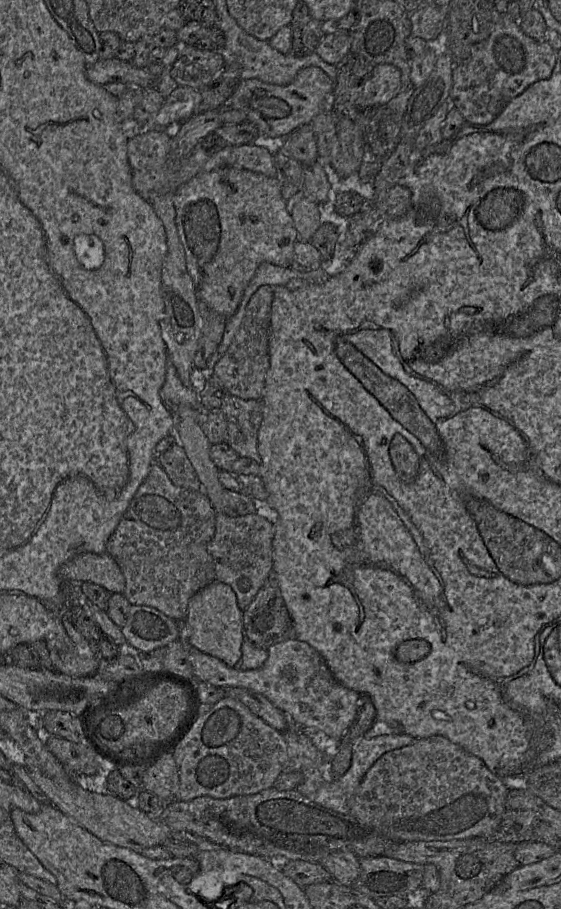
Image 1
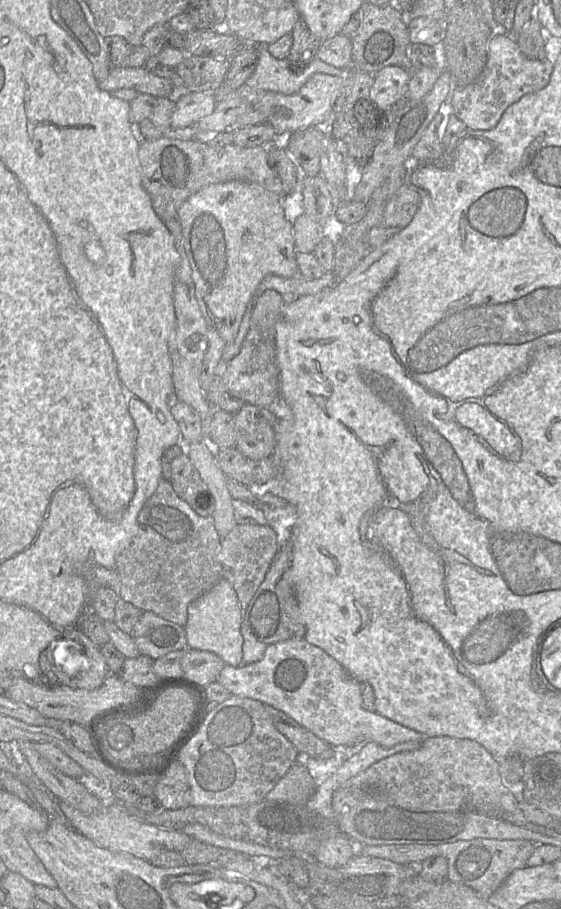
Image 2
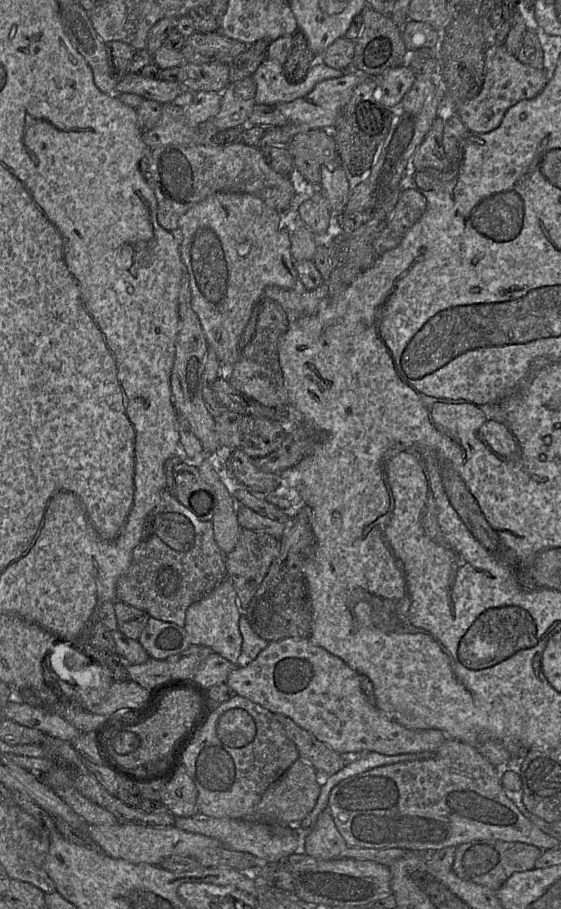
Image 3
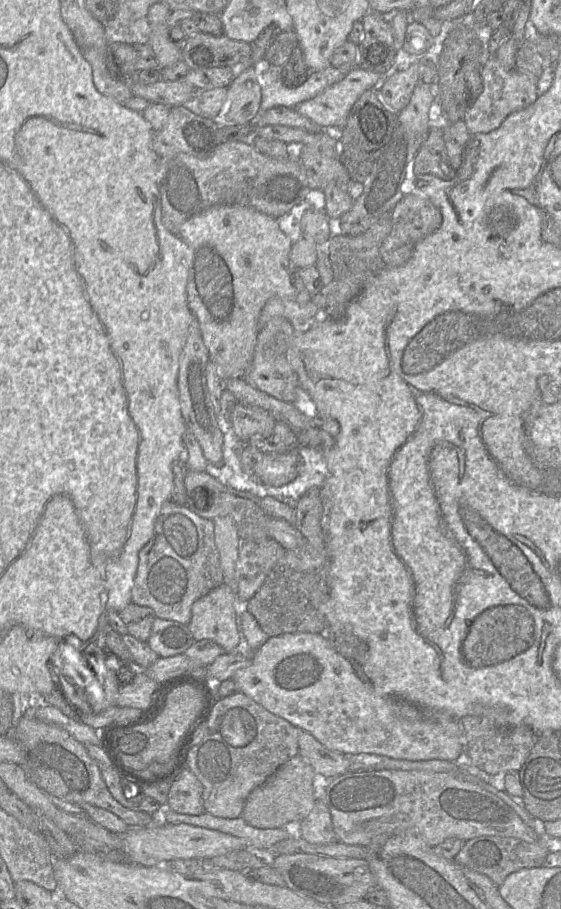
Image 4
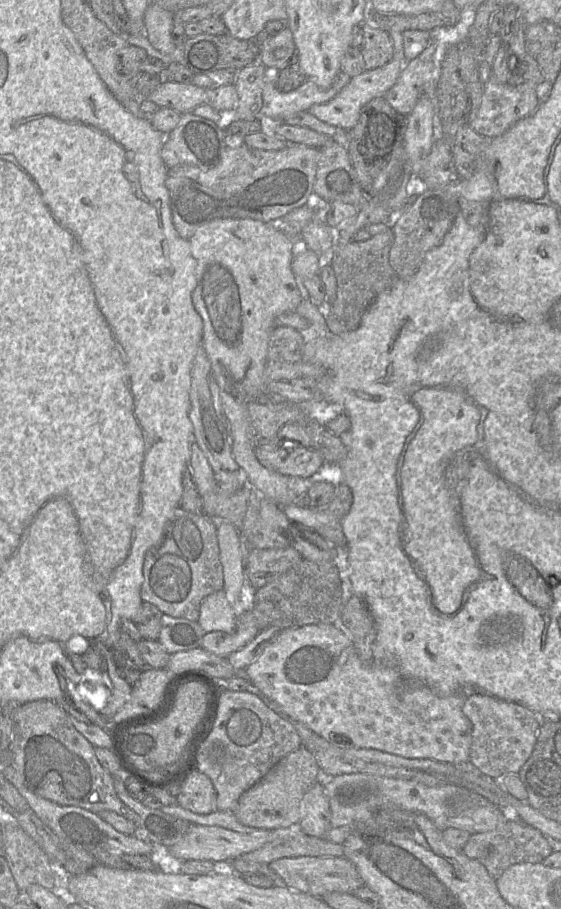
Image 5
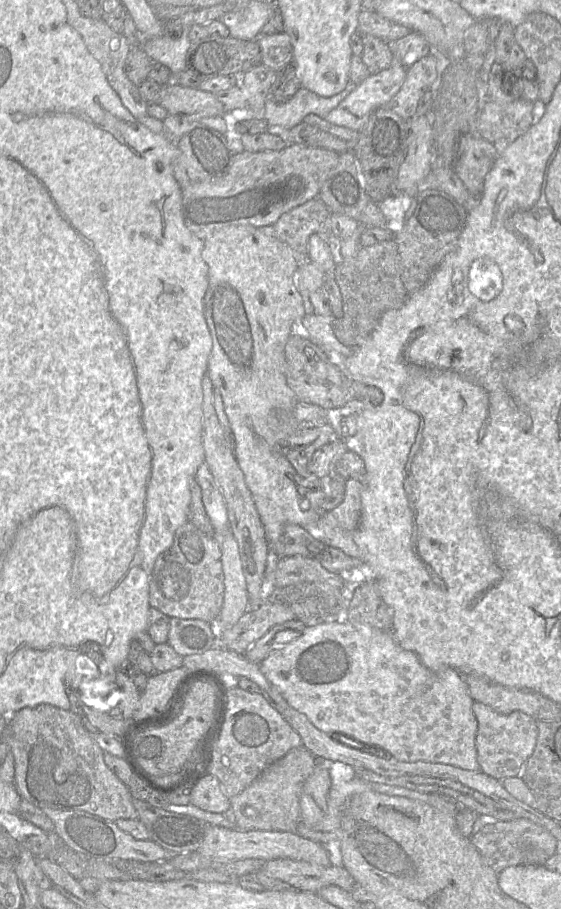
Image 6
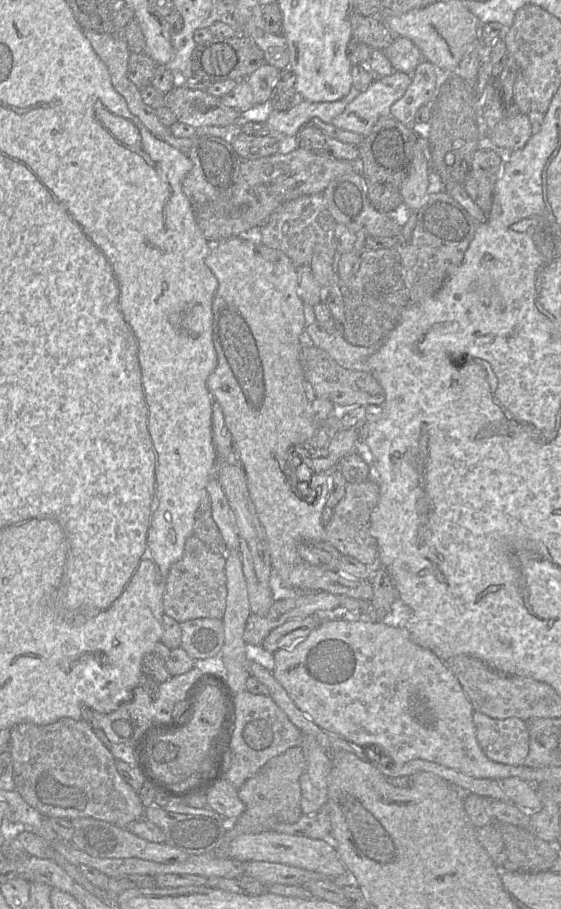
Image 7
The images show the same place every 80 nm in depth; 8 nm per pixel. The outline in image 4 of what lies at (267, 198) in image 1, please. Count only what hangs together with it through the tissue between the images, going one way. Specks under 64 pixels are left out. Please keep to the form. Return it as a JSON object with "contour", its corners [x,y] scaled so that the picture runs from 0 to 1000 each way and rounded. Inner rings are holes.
{"contour":[[[401,226],[374,228],[364,233],[333,242],[321,251],[319,261],[332,270],[332,290],[335,295],[335,311],[332,317],[333,331],[340,343],[348,350],[353,351],[360,373],[373,388],[373,396],[380,397],[387,402],[392,413],[399,418],[422,416],[433,417],[451,396],[453,385],[458,378],[460,367],[463,365],[460,353],[474,332],[488,327],[497,327],[508,330],[528,330],[535,322],[528,310],[529,296],[524,295],[517,287],[517,277],[522,267],[497,251],[492,241],[449,229]]]}

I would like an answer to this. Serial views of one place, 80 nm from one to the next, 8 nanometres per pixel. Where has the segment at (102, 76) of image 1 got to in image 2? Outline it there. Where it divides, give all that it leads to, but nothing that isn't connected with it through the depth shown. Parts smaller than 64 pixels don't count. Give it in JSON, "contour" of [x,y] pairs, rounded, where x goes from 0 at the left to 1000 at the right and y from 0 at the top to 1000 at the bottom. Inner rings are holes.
{"contour":[[[228,73],[198,74],[193,85],[175,91],[175,95],[191,101],[232,97],[246,102],[266,103],[278,108],[299,107],[310,98],[310,92],[303,87],[278,84],[255,74]]]}

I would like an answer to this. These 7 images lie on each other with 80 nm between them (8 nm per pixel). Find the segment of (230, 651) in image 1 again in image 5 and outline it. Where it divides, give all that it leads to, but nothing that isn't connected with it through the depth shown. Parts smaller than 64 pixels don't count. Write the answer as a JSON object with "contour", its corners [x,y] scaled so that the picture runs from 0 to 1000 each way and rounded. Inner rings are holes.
{"contour":[[[398,648],[360,660],[353,685],[367,696],[378,694],[412,696],[419,693],[421,677]]]}

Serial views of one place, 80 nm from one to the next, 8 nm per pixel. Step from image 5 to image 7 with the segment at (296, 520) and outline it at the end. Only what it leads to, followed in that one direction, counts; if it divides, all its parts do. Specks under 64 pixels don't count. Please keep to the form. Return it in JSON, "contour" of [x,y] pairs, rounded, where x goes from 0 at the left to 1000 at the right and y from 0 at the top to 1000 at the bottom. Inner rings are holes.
{"contour":[[[665,527],[619,531],[613,547],[595,559],[588,574],[579,578],[579,595],[592,598],[610,611],[631,613],[651,622],[672,622],[674,603],[670,593],[660,584],[660,570],[676,548],[676,534]]]}

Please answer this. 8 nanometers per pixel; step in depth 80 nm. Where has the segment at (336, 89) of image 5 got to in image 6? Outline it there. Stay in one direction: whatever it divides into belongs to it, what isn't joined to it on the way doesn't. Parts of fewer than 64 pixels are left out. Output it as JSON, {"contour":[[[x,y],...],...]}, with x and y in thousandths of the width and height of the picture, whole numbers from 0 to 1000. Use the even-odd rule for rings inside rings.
{"contour":[[[626,87],[606,102],[592,107],[572,107],[537,96],[524,106],[508,113],[492,113],[478,107],[471,116],[471,131],[485,142],[512,144],[535,136],[549,125],[578,129],[613,110],[633,97]]]}

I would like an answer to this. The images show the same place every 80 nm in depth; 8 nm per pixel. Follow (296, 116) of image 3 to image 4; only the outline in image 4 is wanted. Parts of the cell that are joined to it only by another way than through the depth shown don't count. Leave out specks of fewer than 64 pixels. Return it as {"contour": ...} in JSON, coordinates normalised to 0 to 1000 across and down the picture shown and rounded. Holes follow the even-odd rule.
{"contour":[[[633,74],[613,87],[545,110],[526,121],[578,143],[604,145],[619,134],[626,119],[656,98],[672,97],[688,83]]]}

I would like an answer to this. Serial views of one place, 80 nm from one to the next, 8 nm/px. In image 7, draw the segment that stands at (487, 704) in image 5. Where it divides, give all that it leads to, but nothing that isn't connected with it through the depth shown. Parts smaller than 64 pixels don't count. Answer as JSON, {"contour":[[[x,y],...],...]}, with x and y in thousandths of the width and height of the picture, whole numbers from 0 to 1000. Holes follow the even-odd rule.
{"contour":[[[845,782],[848,812],[865,832],[884,839],[930,843],[943,827],[943,806],[936,793],[913,789],[879,791]]]}

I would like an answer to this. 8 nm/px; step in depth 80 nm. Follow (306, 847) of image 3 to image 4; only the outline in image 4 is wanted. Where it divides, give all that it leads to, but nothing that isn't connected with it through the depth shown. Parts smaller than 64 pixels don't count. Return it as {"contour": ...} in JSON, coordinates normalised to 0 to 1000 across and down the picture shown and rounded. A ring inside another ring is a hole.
{"contour":[[[579,876],[561,881],[551,897],[537,903],[537,919],[556,928],[581,930],[602,925]]]}

